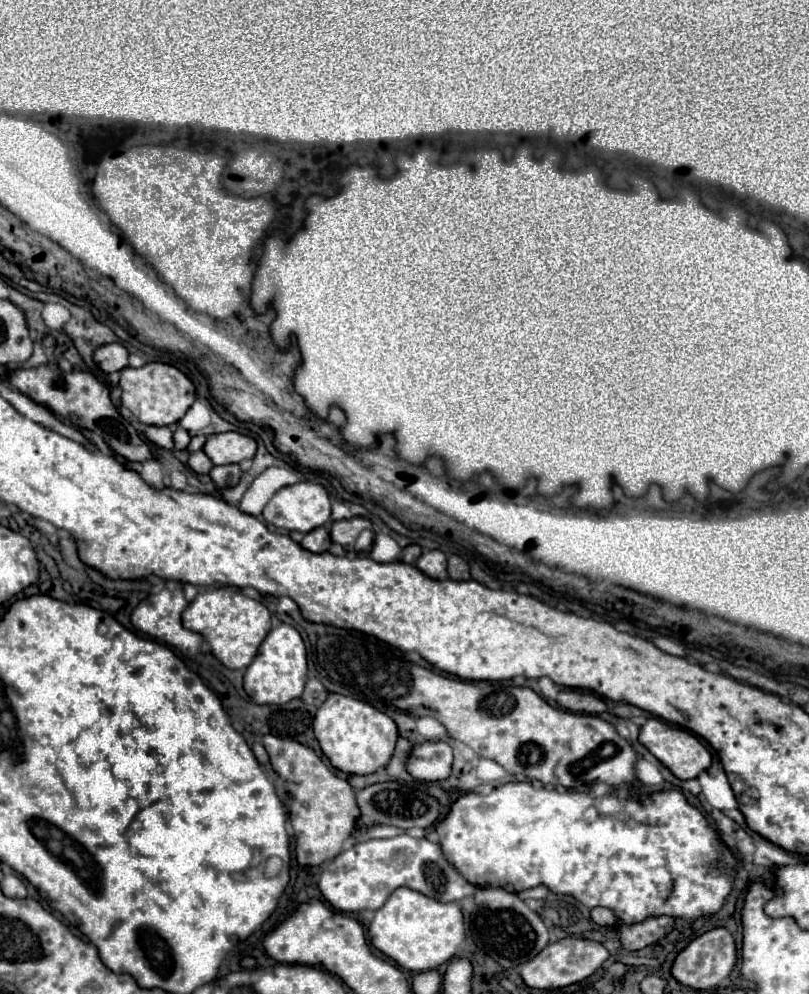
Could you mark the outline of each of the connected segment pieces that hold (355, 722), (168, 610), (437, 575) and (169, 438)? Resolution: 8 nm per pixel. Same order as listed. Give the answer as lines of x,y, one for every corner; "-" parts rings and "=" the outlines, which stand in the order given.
329,693
325,703
317,709
313,719
313,733
331,765
343,773
353,775
367,775
385,767
397,741
397,725
391,717
365,701
339,693
=
175,589
175,591
159,591
155,595
149,595
147,601
139,603
131,615
131,623
137,631
143,631
151,637
155,637
157,641
169,645
169,647
175,647
177,651
181,651
185,657
189,659
195,659
199,655
199,645
201,645
201,635
193,633
193,631
187,631
183,625
181,625
181,613
183,609
187,607
187,601
185,601
185,595
183,591
=
427,551
427,553
423,553
423,555
415,561
415,565
417,565
425,575
429,575
429,577
433,577
433,579
439,579
439,581
447,579
447,557
445,557
441,551
=
145,427
145,437
157,445
157,447
163,447
163,449
169,449
173,451
175,445
173,445
173,431
169,427

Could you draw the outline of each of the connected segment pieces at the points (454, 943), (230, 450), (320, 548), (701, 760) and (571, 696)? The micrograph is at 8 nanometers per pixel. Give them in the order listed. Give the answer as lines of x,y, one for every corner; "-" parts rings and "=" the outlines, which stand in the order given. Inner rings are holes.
399,887
387,899
387,903
375,913
369,925
369,939
375,949
385,953
403,969
415,973
429,971
453,959
457,947
463,943
465,939
463,913
455,903
441,903
409,887
=
233,431
211,435
203,447
203,451
213,461
213,465
229,465
229,463
241,463
245,459
253,459
255,449
257,449
255,439
=
317,527
317,529
309,531
309,533
303,537
301,545
303,545
307,551
311,551
311,553
323,553
323,551
329,551
329,547
331,547
329,531
327,531
325,527
=
651,717
647,719
647,723
641,727
641,733
639,733
639,743
645,745
677,779
685,781
685,779
695,779
701,771
705,771
709,765
711,765
711,755
709,751
705,749
705,745
695,737
691,735
689,731
685,729
679,729
675,725
669,725
657,717
=
563,689
557,695
557,703
563,709
577,711
577,713
603,713
607,711
607,703
603,697
591,691
577,691
577,689

